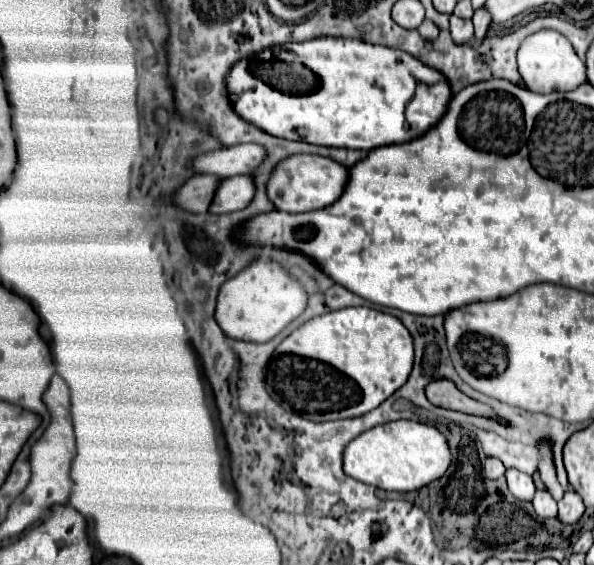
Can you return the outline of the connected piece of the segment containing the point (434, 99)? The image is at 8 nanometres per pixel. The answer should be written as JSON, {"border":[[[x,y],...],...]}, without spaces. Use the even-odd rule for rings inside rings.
{"border":[[[317,37],[303,43],[273,45],[265,49],[265,53],[273,53],[277,59],[293,59],[293,63],[265,63],[253,59],[249,69],[253,77],[263,83],[257,83],[257,79],[249,75],[227,79],[227,99],[241,119],[273,137],[289,141],[365,151],[381,145],[405,143],[431,129],[445,113],[451,99],[449,83],[439,71],[423,65],[405,51],[371,45],[359,39]],[[305,67],[313,71],[313,77]],[[313,79],[317,79],[317,91],[313,91]],[[283,91],[309,95],[285,95]]]}

